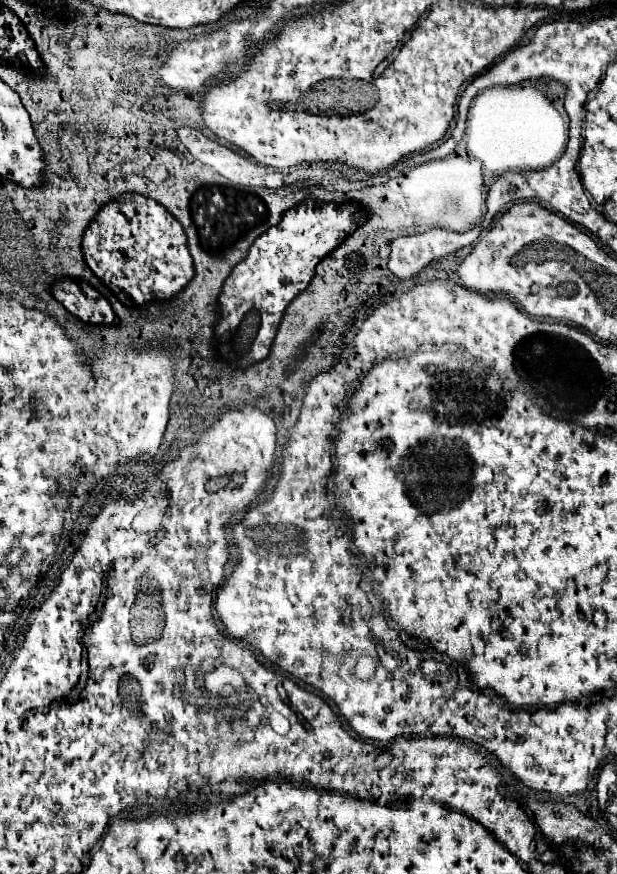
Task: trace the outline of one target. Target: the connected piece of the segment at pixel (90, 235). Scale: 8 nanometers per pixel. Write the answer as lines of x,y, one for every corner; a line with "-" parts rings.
124,194
116,202
106,204
88,226
82,240
82,250
90,270
126,308
140,308
150,302
170,302
186,288
186,282
194,278
192,256
188,252
186,234
180,222
164,206
140,194

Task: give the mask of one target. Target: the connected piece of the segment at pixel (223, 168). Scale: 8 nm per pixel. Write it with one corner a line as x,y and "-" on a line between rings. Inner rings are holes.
178,128
178,138
180,138
182,144
192,152
192,156
198,158
202,164
214,168
218,174
222,174
224,178
232,180
234,184
240,184
240,186
266,186
266,188
282,188
282,186
286,186
286,184
284,184
284,178
282,178
283,174
286,172
280,172
278,168
266,168
266,166
260,166
260,162
254,164
250,158
240,156
240,154
236,154
234,150
222,146
224,142
227,142
228,146
235,146
238,148
236,144
220,139
212,132
212,137
213,135
215,140
210,140
210,138
206,138
200,130
194,130
194,128
-
216,139
219,139
222,144
218,144

